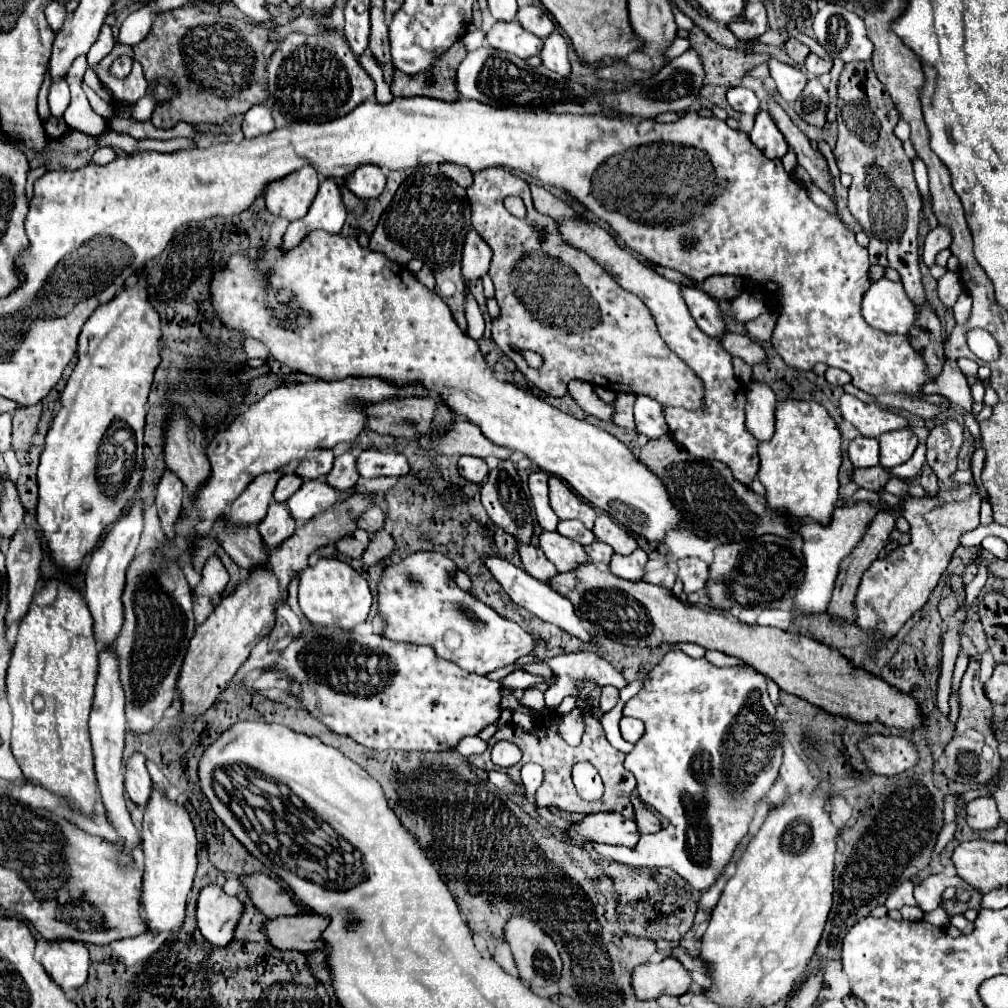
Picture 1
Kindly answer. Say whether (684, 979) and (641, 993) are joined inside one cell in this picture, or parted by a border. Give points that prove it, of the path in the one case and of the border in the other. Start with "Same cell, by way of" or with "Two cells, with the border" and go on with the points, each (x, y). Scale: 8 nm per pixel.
Same cell, by way of (683, 979)

